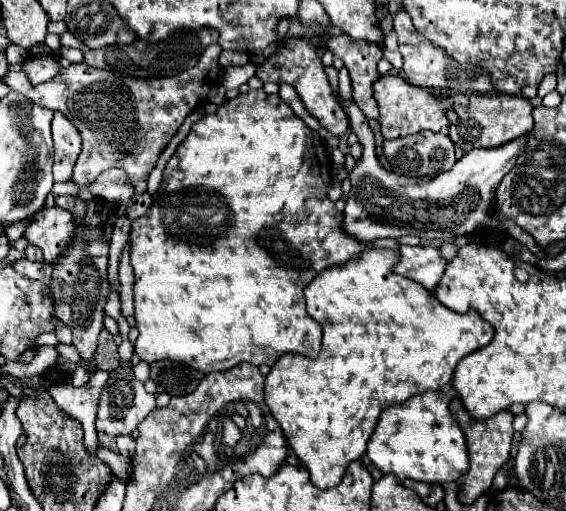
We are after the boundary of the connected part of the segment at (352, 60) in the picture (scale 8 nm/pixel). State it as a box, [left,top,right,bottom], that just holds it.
[326,35,382,119]

